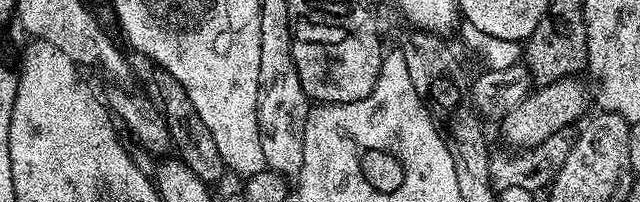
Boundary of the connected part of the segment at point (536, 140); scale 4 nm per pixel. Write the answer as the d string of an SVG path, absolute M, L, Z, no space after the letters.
M580 76L563 78L554 84L533 89L516 107L506 112L498 122L500 134L508 145L505 147L515 148L517 151L528 150L542 144L542 140L547 140L549 136L554 136L554 132L575 127L575 122L587 112L588 102L590 106L594 98L589 83L584 83L582 79Z

